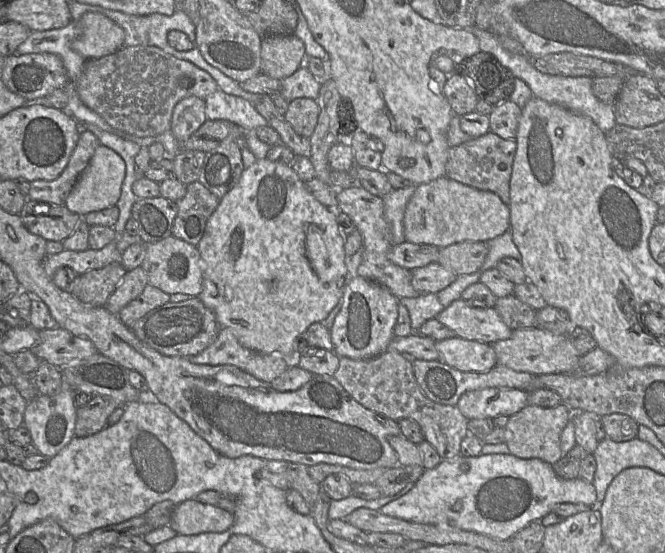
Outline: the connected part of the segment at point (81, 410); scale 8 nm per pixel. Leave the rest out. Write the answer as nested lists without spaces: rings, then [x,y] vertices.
[[[94,395],[90,402],[77,408],[75,437],[96,434],[107,426],[107,421],[118,403],[109,396]]]

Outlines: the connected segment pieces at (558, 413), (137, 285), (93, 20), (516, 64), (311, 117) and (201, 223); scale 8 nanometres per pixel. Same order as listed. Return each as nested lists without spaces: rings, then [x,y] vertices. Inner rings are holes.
[[[564,404],[552,408],[527,405],[510,416],[506,429],[506,442],[510,454],[521,459],[540,459],[554,465],[562,458],[560,437],[574,412]]]
[[[142,266],[126,271],[105,307],[109,312],[118,315],[119,311],[135,299],[147,284],[148,278]]]
[[[86,12],[80,18],[81,35],[71,48],[86,60],[113,54],[123,47],[124,30],[98,12]]]
[[[474,26],[471,28],[471,32],[476,36],[481,51],[492,54],[503,66],[510,69],[516,77],[522,79],[531,88],[535,97],[590,117],[605,134],[617,124],[614,105],[603,103],[594,95],[592,77],[543,73],[533,66],[527,54],[513,53],[505,49],[499,39],[490,31]]]
[[[297,98],[289,102],[283,116],[297,134],[310,138],[317,125],[319,112],[319,105],[314,99]]]
[[[199,181],[186,186],[185,195],[176,203],[177,214],[171,235],[197,246],[206,222],[219,204],[219,199]]]

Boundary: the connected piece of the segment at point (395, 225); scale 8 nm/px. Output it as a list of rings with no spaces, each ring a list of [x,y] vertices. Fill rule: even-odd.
[[[416,184],[401,189],[393,189],[383,196],[384,213],[392,231],[392,246],[405,242],[403,220],[407,204],[412,197]]]

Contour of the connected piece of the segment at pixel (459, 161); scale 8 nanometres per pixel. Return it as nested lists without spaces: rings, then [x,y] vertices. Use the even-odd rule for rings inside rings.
[[[488,131],[486,134],[451,147],[445,165],[445,176],[479,190],[491,191],[501,200],[510,203],[510,179],[517,143],[515,139],[504,139]]]

